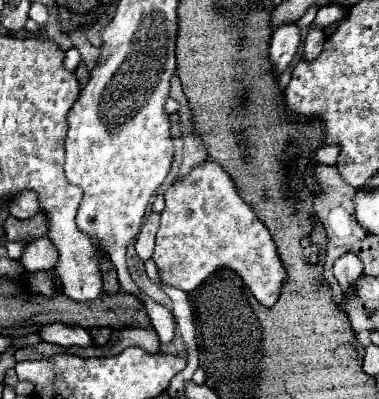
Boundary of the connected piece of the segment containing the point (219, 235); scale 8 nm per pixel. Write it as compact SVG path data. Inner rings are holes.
M205 160L197 166L193 166L185 176L179 176L165 192L165 210L161 214L161 226L157 230L157 246L153 252L153 262L159 268L161 280L177 286L185 292L195 290L199 284L203 284L209 276L213 276L217 270L233 270L245 286L253 292L253 296L263 306L273 306L279 300L281 286L287 278L287 270L283 262L277 256L277 246L273 244L273 238L265 224L257 218L253 208L249 204L241 202L241 196L237 194L237 188L231 180L231 176L213 160Z

